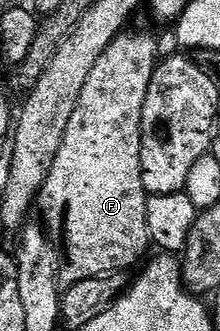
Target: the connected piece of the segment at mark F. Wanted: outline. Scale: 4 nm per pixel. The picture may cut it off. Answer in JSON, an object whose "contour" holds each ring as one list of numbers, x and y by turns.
{"contour":[[130,28,116,36,116,40,103,52,100,60,96,60,92,72,88,72,88,80,68,120,64,140,56,152,50,175,42,185,40,195,41,221,49,237,54,240,62,238,61,262,58,266,59,287,65,288,80,280,129,271,129,266,137,267,138,257,146,249,151,249,146,219,148,195,142,186,140,144,144,96,148,94,148,84,154,75,156,59,159,57,157,54,158,42,152,35,141,34]]}

